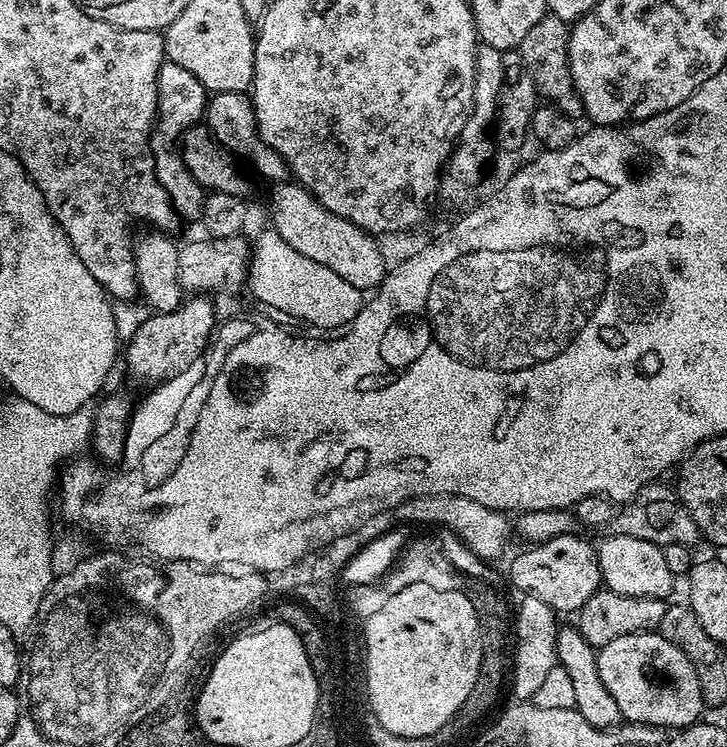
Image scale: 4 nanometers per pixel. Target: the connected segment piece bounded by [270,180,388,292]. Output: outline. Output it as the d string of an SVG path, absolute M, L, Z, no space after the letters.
M279 181L271 188L273 231L292 249L303 257L334 270L340 278L344 278L361 292L374 290L383 283L388 274L388 265L386 266L386 258L371 233L364 232L348 219L326 210L307 188L295 181Z

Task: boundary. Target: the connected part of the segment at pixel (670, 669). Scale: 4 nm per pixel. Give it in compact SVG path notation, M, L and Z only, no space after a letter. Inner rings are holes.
M659 631L614 638L614 642L597 651L595 673L602 686L614 694L621 717L634 724L653 724L665 730L685 728L701 719L700 711L706 708L690 658L678 646L666 642Z

